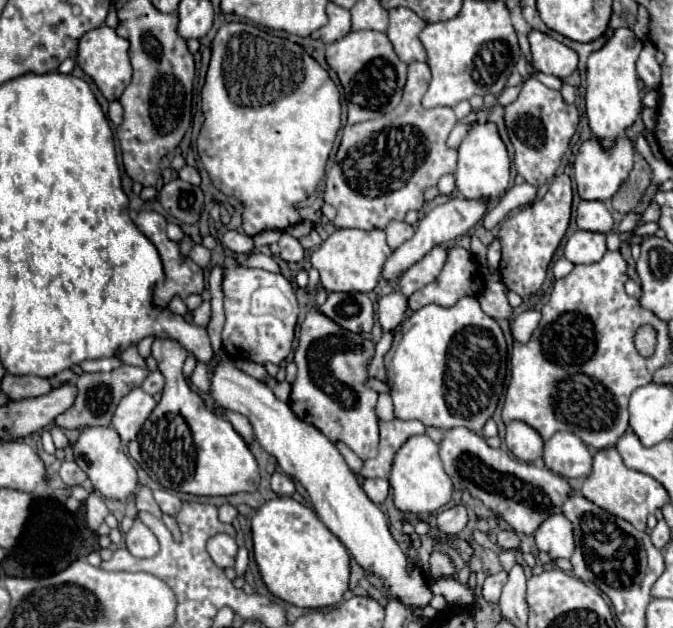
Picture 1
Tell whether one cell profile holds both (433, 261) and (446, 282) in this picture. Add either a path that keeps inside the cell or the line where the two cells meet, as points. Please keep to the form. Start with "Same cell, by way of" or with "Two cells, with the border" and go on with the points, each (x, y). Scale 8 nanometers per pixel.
Two cells, with the border (408, 299), (416, 290), (420, 290), (426, 284), (434, 282), (440, 275), (446, 263), (446, 246)

